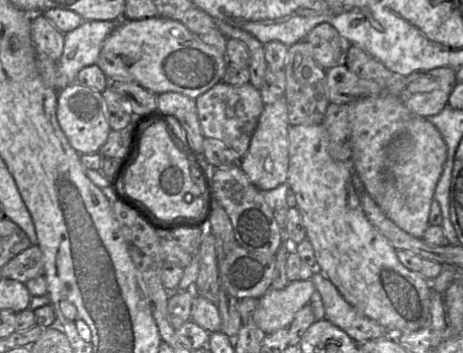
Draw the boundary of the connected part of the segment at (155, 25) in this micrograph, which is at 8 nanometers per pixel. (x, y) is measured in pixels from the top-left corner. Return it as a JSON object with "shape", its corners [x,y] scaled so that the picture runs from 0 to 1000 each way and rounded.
{"shape":[[[354,48],[257,62],[227,110],[210,176],[235,227],[294,232],[337,269],[369,258],[417,283],[482,229],[492,181],[488,153],[434,116],[391,62]]]}

